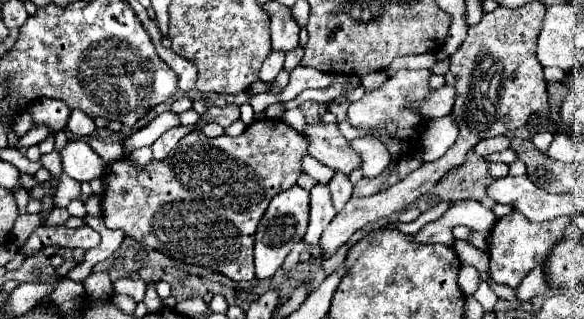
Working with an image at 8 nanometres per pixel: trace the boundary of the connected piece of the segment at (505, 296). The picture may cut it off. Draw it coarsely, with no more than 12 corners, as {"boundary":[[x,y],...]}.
{"boundary":[[490,278],[494,294],[502,300],[516,300],[516,290],[494,284]]}

